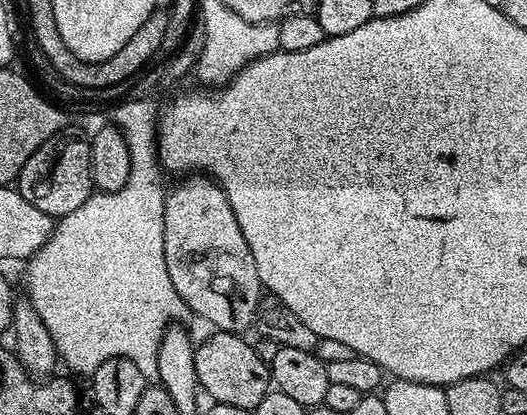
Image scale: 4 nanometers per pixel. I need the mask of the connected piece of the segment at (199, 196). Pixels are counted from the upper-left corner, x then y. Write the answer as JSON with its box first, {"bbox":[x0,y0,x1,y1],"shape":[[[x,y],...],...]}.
{"bbox":[165,173,265,332],"shape":[[[191,173],[180,179],[183,180],[165,195],[165,269],[169,269],[173,289],[177,289],[187,304],[188,312],[196,311],[205,322],[212,323],[212,328],[246,332],[246,327],[256,322],[259,301],[265,294],[257,273],[257,261],[253,261],[253,249],[249,249],[249,241],[245,241],[245,233],[241,233],[241,225],[237,225],[229,197],[214,179],[203,173]]]}

